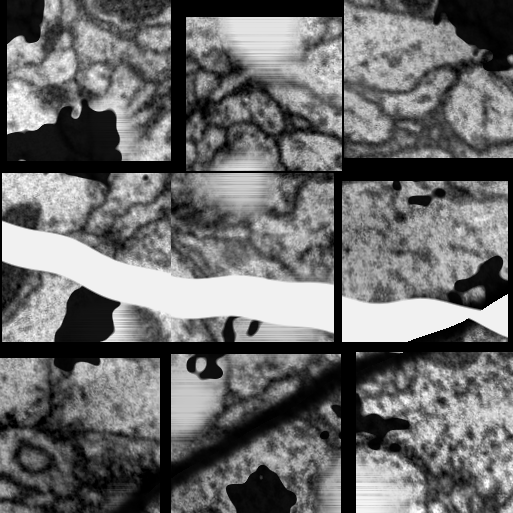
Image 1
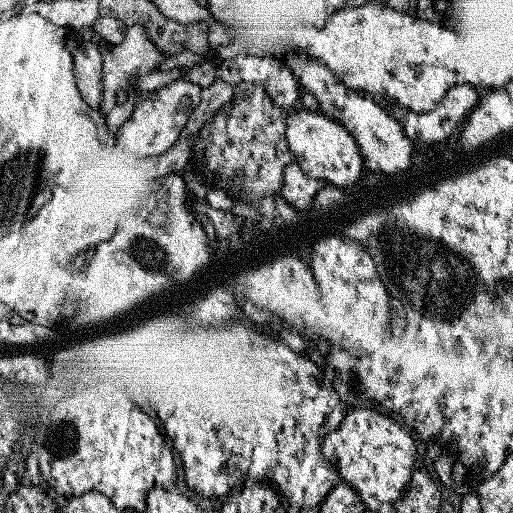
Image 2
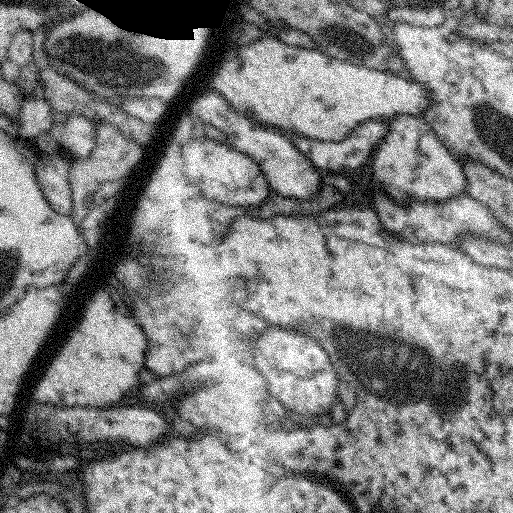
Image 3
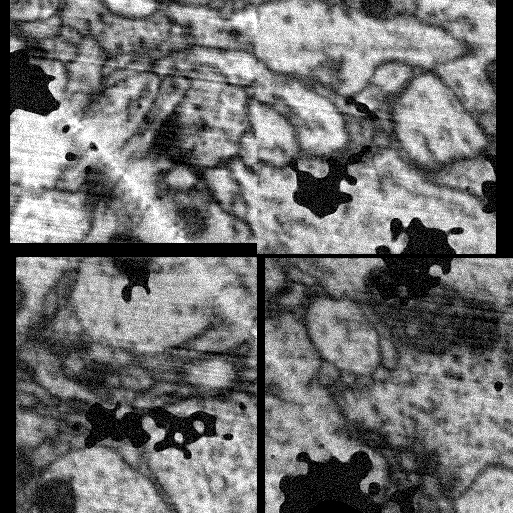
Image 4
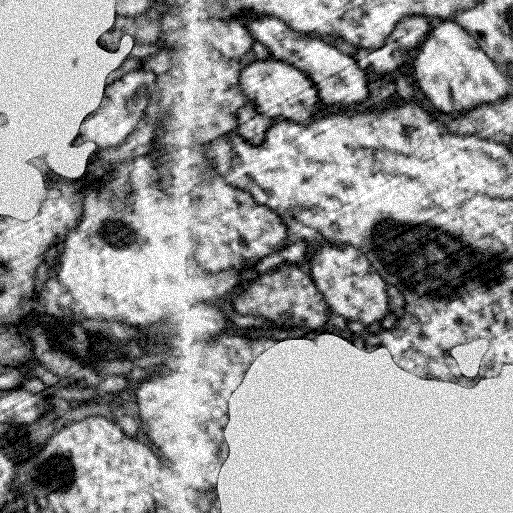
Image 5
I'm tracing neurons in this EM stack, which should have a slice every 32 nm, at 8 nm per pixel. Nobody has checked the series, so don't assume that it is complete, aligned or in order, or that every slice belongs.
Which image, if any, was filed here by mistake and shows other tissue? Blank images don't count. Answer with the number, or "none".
none

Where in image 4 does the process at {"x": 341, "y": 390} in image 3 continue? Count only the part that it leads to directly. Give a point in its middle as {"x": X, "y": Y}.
{"x": 389, "y": 354}

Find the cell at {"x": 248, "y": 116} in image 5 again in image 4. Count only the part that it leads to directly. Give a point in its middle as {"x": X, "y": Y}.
{"x": 253, "y": 153}

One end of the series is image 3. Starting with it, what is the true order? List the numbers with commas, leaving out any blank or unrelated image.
3, 1, 2, 5, 4

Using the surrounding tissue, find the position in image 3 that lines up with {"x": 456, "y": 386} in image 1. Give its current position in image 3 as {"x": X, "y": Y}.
{"x": 397, "y": 425}

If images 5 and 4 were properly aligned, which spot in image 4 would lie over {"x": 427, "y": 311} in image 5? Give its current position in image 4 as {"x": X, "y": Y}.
{"x": 418, "y": 363}

